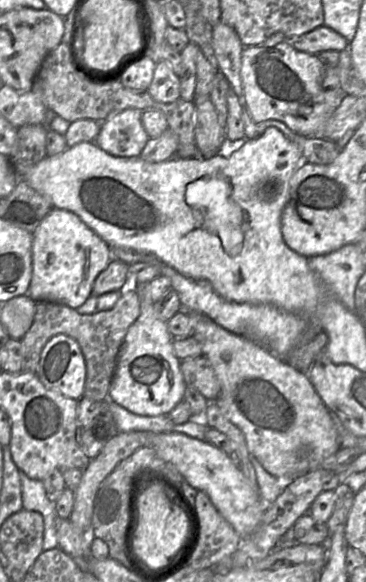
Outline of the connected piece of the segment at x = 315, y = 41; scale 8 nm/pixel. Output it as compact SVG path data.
M321 25L314 30L291 39L290 45L299 51L319 54L326 50L342 51L349 47L347 40L335 30Z

